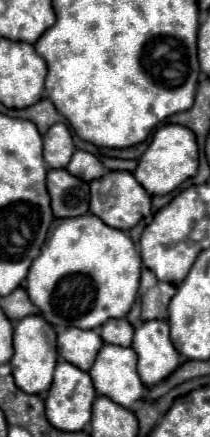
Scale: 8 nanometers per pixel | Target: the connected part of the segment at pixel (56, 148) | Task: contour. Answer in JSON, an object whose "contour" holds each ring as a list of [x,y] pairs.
{"contour":[[[53,124],[43,136],[43,160],[49,168],[65,168],[75,152],[71,132],[65,124]]]}

